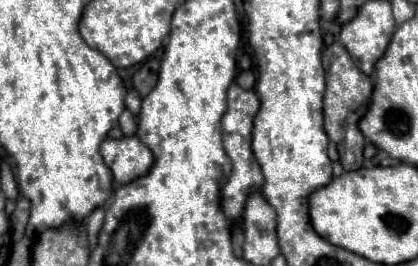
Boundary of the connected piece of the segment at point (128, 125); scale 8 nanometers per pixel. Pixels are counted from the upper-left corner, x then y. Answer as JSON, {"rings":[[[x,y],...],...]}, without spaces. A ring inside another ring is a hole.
{"rings":[[[125,109],[119,117],[119,127],[125,136],[131,136],[136,133],[137,124],[134,115]]]}

